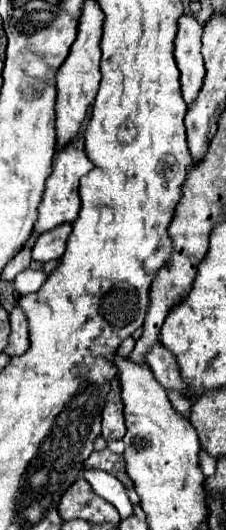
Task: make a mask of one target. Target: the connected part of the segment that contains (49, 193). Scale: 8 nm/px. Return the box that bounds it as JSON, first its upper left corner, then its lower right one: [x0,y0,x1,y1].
[32,145,92,237]

